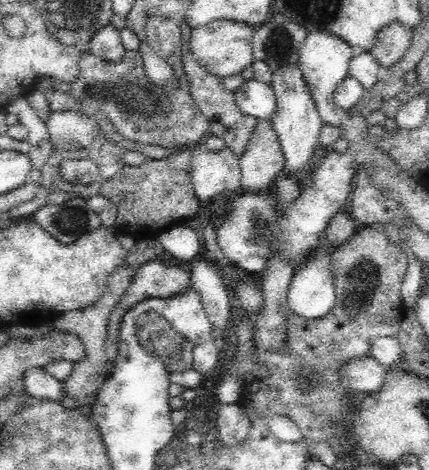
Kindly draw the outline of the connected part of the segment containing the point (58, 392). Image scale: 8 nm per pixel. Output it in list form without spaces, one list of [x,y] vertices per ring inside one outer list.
[[[31,368],[25,374],[25,391],[40,399],[60,401],[66,396],[63,381],[56,380],[45,368]]]

